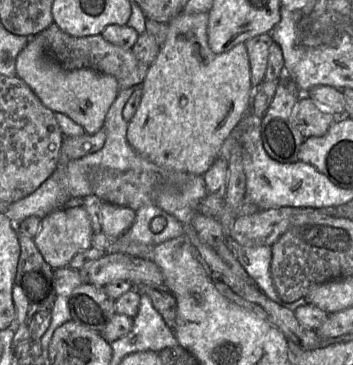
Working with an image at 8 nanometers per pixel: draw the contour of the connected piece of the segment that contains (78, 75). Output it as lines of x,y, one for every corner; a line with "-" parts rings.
42,36
31,39
19,53
16,76
31,88
45,107
67,115
89,135
104,127
106,114
120,92
118,81
112,75
92,69
64,69
48,55
46,41

